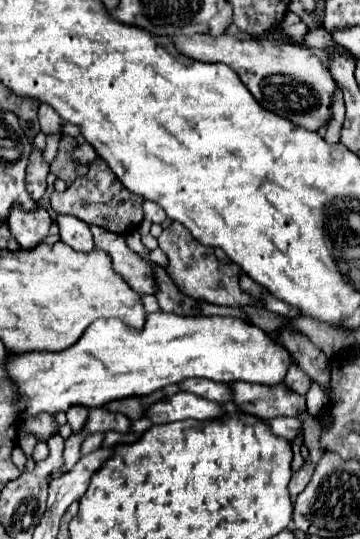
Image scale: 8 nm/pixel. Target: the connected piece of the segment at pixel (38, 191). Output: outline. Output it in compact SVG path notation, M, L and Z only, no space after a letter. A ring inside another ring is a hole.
M32 148L28 168L26 168L26 190L32 196L32 200L42 200L46 192L46 176L48 176L50 164L44 160L42 150Z

